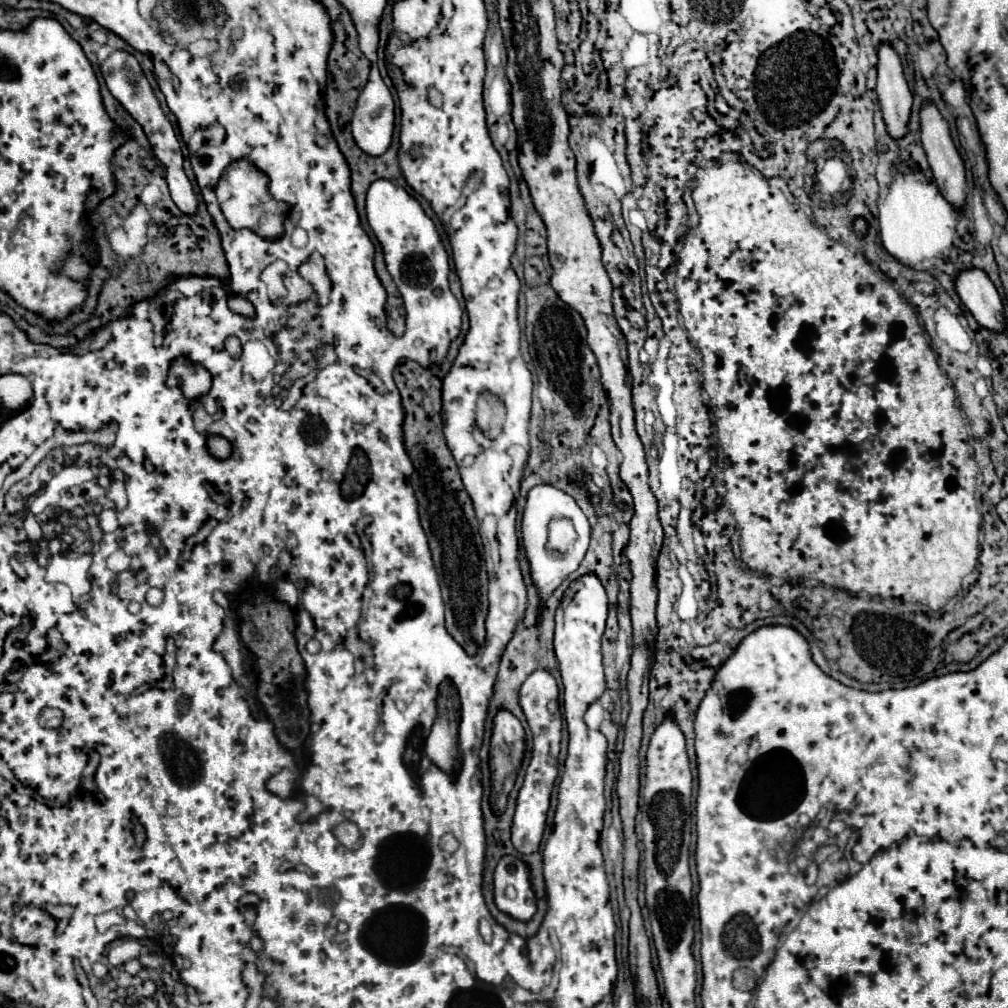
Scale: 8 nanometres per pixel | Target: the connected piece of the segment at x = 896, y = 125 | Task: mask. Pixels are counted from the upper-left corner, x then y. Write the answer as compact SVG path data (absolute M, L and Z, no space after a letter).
M882 44L878 52L876 94L890 138L898 140L906 136L908 132L906 126L912 110L912 94L902 74L900 58L890 44Z

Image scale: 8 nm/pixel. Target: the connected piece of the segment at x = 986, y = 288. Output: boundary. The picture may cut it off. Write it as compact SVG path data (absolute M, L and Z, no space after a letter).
M972 268L970 272L962 272L962 276L956 278L956 292L982 328L1000 334L1006 332L1002 300L982 270Z

